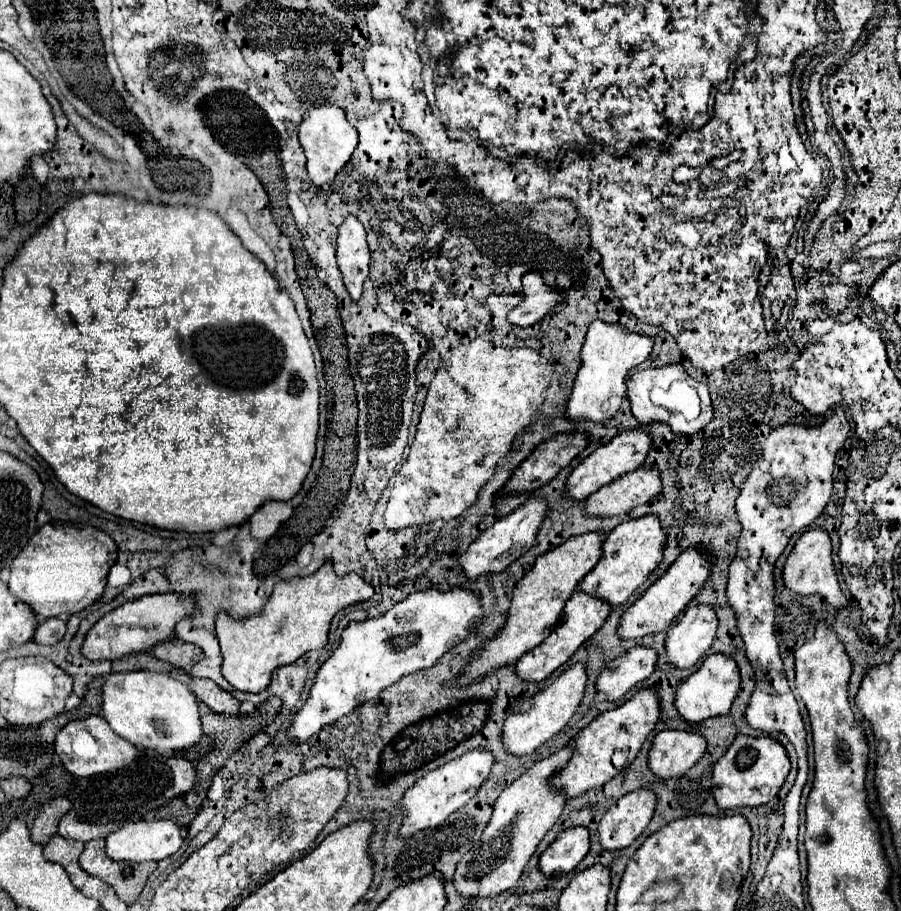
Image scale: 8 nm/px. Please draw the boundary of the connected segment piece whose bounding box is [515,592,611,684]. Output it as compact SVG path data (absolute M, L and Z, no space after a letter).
M575 592L565 604L565 610L563 610L563 616L559 620L559 626L555 626L553 632L537 648L533 648L531 652L527 652L525 656L519 658L519 662L515 666L517 676L521 680L533 682L533 684L539 684L545 678L549 678L559 666L563 666L577 652L577 648L587 638L591 638L603 626L603 622L607 620L609 612L611 612L611 606L607 606L603 600L593 598L593 596L585 596L583 592Z

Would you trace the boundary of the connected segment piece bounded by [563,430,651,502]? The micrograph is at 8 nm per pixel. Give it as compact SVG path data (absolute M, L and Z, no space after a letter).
M627 430L615 436L611 442L599 446L595 452L591 452L569 476L565 482L565 496L573 500L585 500L585 496L597 492L601 486L613 482L615 478L639 468L651 448L651 436L645 430Z

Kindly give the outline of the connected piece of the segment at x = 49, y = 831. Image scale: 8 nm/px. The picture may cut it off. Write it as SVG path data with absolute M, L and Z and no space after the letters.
M59 796L53 798L51 802L47 802L41 812L37 814L33 828L31 828L31 840L37 844L47 844L51 840L51 836L57 834L57 824L61 820L61 816L71 808L71 800L67 796Z

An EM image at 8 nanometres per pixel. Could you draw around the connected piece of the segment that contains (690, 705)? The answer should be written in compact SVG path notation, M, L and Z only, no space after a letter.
M711 654L703 660L701 668L693 672L687 680L683 680L677 688L675 708L687 722L703 722L713 716L729 714L731 702L735 700L739 690L739 668L731 656Z

